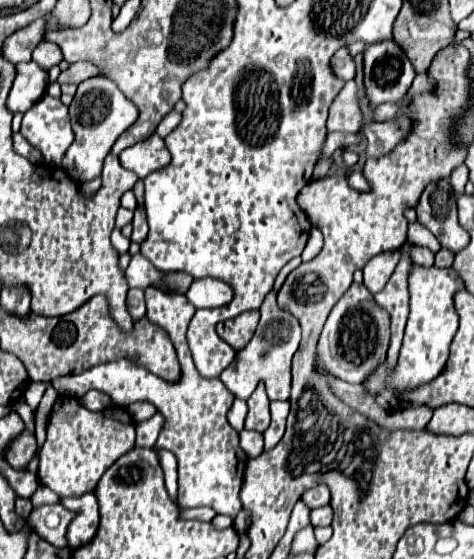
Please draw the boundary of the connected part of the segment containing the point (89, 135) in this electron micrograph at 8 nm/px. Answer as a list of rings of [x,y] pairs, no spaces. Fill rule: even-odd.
[[[95,76],[91,80],[85,80],[79,84],[77,94],[69,106],[69,116],[71,116],[71,126],[75,132],[75,140],[65,152],[65,158],[61,166],[65,172],[79,184],[89,182],[101,174],[103,160],[109,154],[113,142],[137,120],[137,108],[131,104],[123,92],[117,88],[115,82]]]

